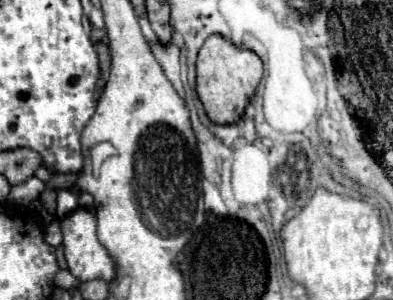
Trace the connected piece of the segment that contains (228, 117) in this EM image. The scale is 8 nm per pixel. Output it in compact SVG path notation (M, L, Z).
M212 35L202 45L196 59L196 93L204 105L206 115L212 123L230 125L236 123L254 95L258 83L262 79L262 61L256 53L232 45L228 39L220 35Z

